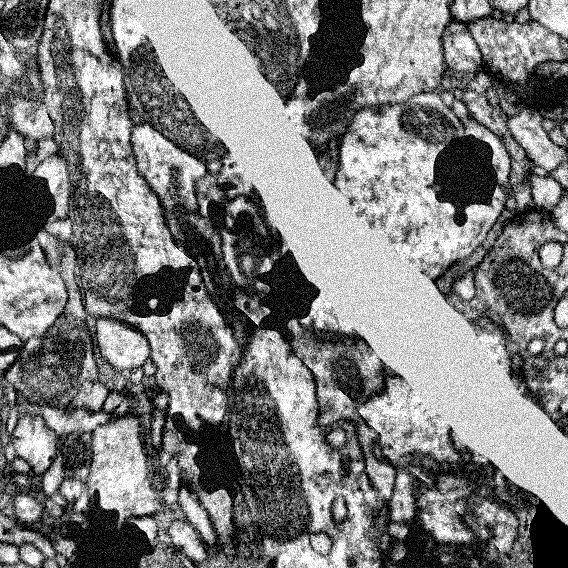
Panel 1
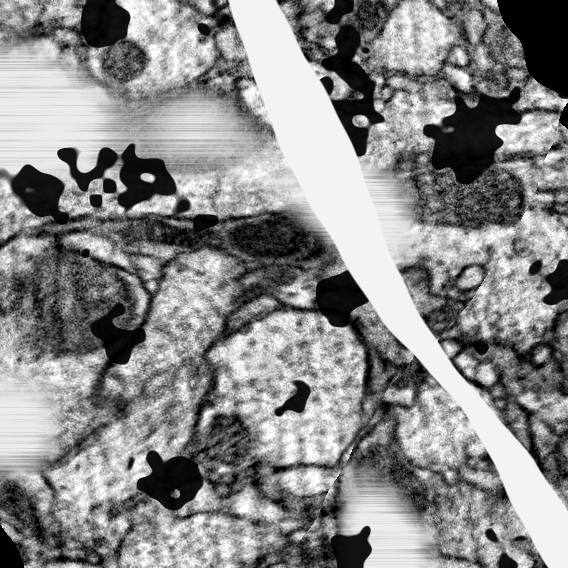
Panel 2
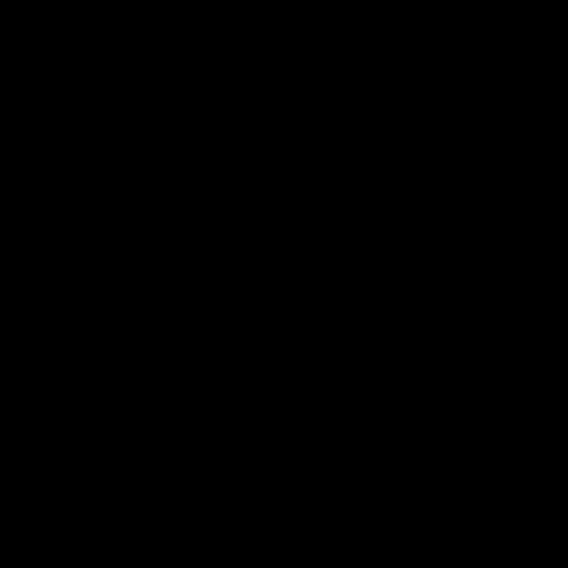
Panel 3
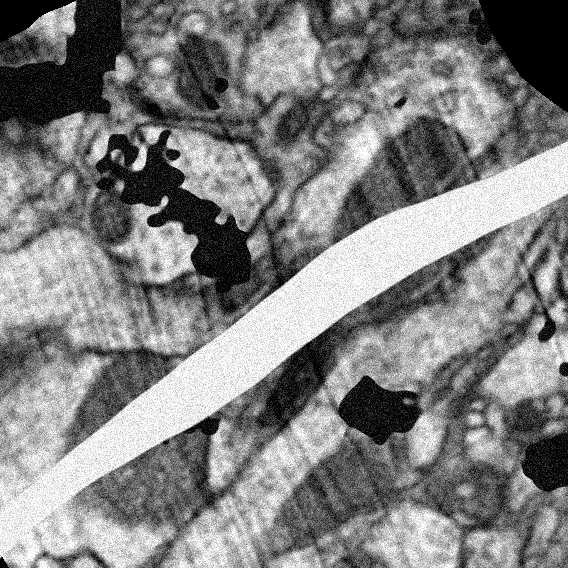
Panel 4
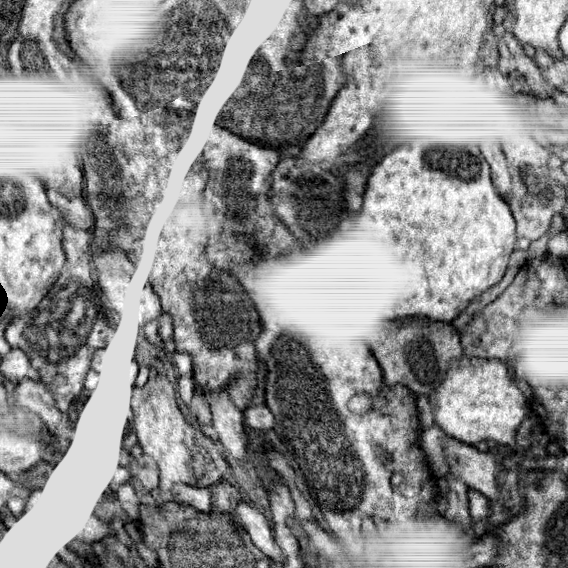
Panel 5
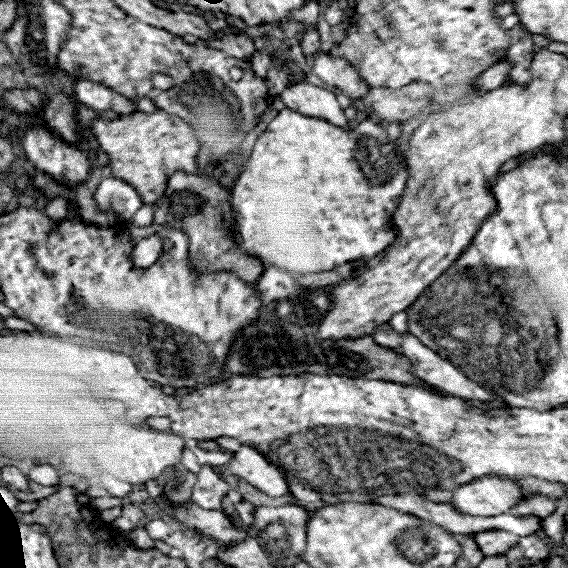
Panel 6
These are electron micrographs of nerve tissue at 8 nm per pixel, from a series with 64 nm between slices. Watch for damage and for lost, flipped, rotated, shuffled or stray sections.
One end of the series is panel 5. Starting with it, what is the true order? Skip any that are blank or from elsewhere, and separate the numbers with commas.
5, 1, 4, 6, 2

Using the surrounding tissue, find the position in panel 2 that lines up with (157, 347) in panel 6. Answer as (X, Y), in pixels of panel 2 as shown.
(446, 198)

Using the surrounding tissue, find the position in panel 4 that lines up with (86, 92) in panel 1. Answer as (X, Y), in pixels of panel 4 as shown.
(225, 552)

